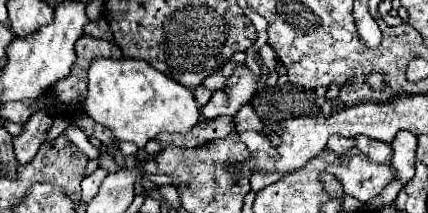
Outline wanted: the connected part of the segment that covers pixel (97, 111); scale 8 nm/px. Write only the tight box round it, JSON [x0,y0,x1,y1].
[82,58,200,148]

